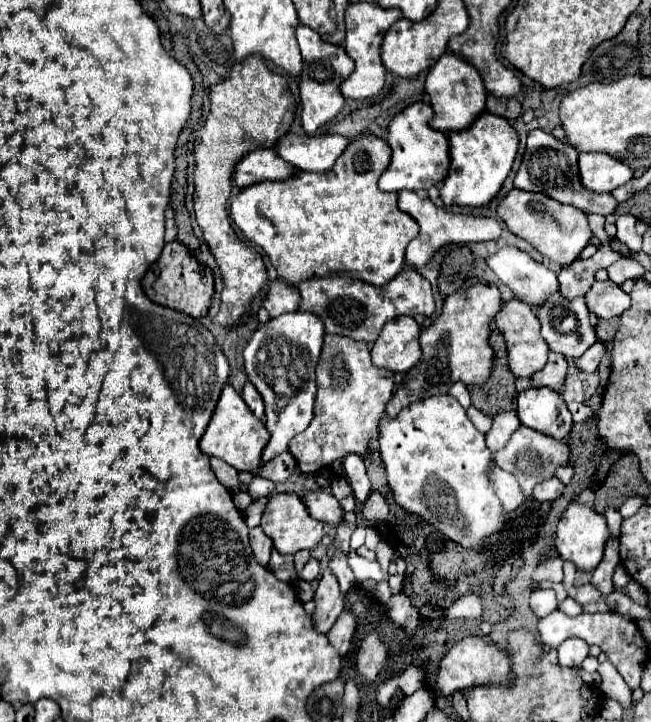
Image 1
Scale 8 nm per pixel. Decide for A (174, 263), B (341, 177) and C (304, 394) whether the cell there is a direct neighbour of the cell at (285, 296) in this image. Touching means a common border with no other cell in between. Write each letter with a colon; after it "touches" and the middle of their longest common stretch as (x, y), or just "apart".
A: apart
B: touches (287, 281)
C: touches (284, 313)

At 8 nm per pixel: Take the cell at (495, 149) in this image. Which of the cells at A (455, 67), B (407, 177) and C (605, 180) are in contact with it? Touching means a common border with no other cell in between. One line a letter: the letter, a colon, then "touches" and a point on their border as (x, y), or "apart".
A: touches (469, 124)
B: touches (449, 158)
C: apart

